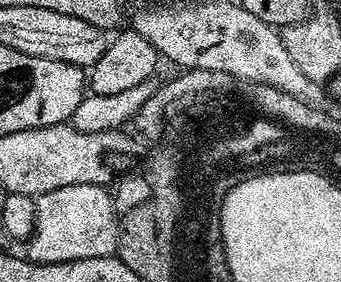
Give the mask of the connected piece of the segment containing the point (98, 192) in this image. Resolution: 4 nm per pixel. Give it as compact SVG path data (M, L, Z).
M76 184L37 196L34 231L26 251L36 262L70 262L113 256L117 252L117 221L111 192L101 184Z

